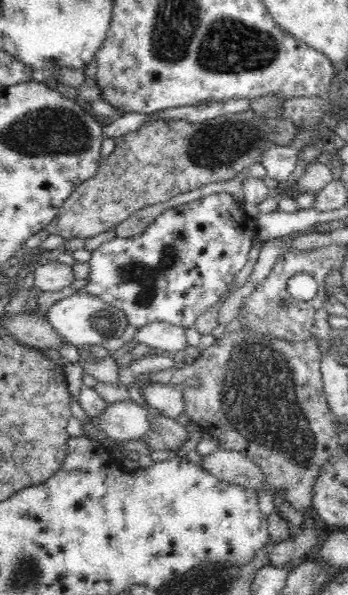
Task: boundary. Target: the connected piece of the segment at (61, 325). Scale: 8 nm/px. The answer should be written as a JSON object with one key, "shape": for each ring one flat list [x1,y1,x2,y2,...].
{"shape":[[83,292,59,300,46,312,45,317,55,331,77,349,87,349,92,345,101,345,110,338,120,338,129,325,128,318,120,308,101,300,98,296]]}

